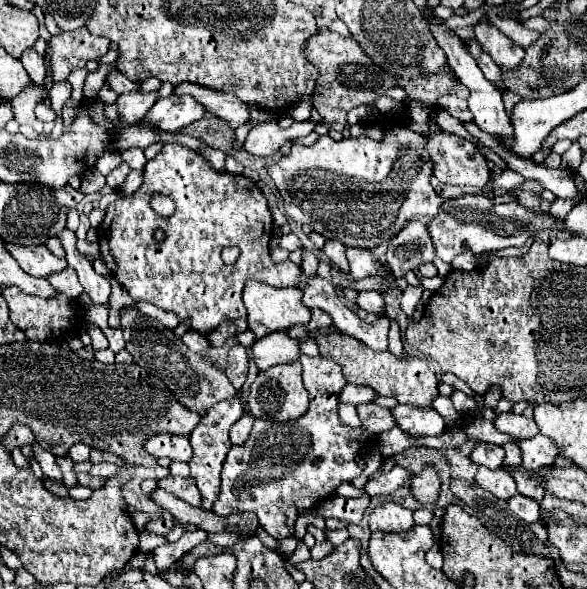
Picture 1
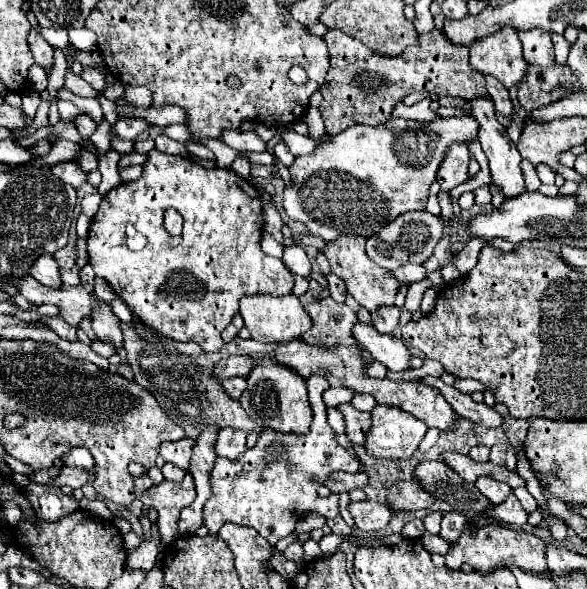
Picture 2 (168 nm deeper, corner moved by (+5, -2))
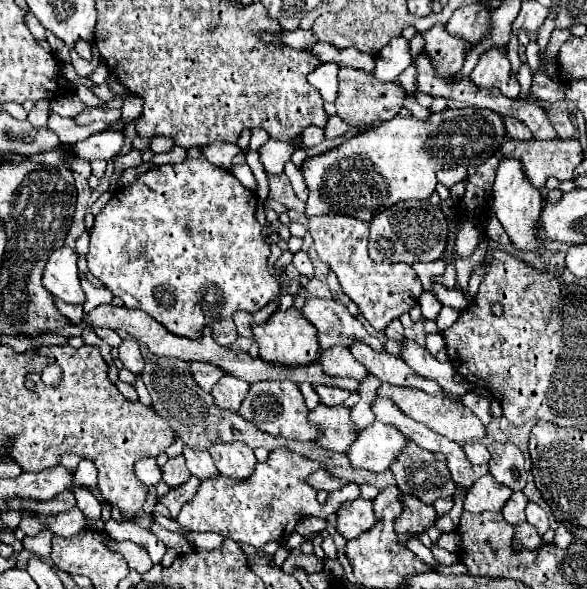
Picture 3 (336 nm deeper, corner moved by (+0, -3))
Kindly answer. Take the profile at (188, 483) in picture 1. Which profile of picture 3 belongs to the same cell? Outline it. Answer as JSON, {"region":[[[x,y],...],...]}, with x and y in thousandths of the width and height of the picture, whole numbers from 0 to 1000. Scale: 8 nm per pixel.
{"region":[[[327,808],[317,822],[310,822],[310,825],[303,825],[303,829],[293,829],[273,852],[290,866],[293,879],[300,879],[303,869],[307,869],[307,862],[330,846],[330,835],[337,832],[337,825],[341,825],[341,815]]]}

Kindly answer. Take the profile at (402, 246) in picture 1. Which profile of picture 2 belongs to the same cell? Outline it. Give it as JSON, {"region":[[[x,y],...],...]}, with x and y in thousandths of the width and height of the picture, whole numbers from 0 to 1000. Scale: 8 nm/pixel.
{"region":[[[704,358],[693,365],[680,365],[680,372],[673,372],[642,399],[625,406],[625,433],[659,460],[673,460],[690,447],[724,447],[734,436],[744,406],[751,402],[751,385],[751,372],[734,365],[731,358]]]}

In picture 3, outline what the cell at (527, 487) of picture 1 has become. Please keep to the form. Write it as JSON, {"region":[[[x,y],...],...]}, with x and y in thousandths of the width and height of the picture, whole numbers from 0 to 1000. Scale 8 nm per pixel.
{"region":[[[903,852],[903,856],[896,859],[896,886],[906,890],[917,907],[927,907],[927,903],[934,900],[930,869],[927,869],[917,856],[910,856],[910,852]]]}

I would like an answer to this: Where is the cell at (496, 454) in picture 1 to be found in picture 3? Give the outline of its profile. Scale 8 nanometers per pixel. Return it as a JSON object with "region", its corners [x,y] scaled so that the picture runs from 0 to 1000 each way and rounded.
{"region":[[[797,750],[787,757],[787,764],[790,764],[801,788],[831,788],[831,781],[835,781],[828,757],[818,750]]]}

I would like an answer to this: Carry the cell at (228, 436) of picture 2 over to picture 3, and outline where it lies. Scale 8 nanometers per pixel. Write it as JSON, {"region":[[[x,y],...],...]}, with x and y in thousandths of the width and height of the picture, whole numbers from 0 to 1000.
{"region":[[[368,754],[358,761],[358,771],[378,808],[412,818],[433,805],[433,767],[426,767],[426,761],[412,761],[412,754]]]}

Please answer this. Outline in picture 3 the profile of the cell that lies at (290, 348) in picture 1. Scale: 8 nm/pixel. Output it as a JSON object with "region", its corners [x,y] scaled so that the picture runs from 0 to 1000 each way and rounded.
{"region":[[[320,615],[324,621],[324,635],[327,642],[334,645],[334,652],[348,662],[348,666],[358,666],[361,655],[371,649],[371,642],[382,638],[382,632],[375,625],[365,625],[358,618],[330,618],[330,615]]]}

